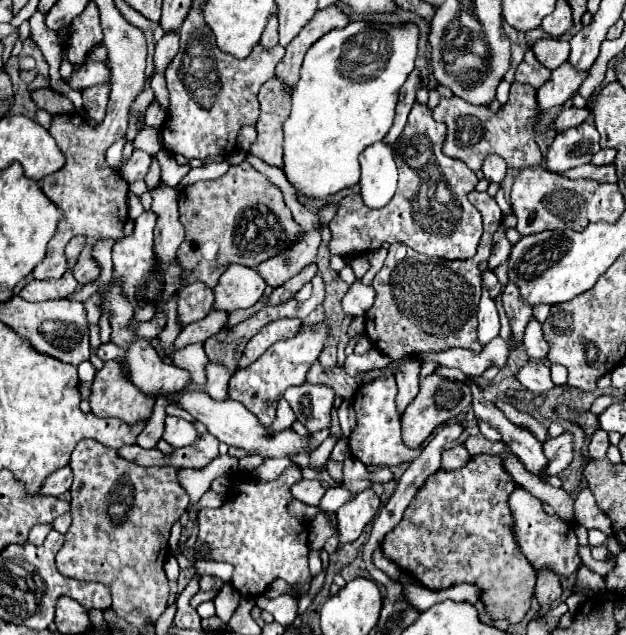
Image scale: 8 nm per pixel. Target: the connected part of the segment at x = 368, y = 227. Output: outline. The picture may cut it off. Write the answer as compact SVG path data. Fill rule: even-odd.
M414 104L408 116L408 124L402 136L394 142L394 158L398 164L400 180L398 190L392 196L390 204L384 208L368 208L362 202L360 194L346 196L338 204L338 214L330 220L330 252L340 256L366 254L378 250L384 242L394 244L402 242L426 256L448 258L448 260L468 260L476 254L480 236L482 236L482 216L468 202L466 194L474 190L478 184L476 174L462 164L462 160L448 158L442 152L442 144L446 140L446 124L440 124L432 118L432 112ZM438 186L446 186L448 194L438 202L432 194ZM420 188L426 188L428 202L428 218L418 218L418 194Z

